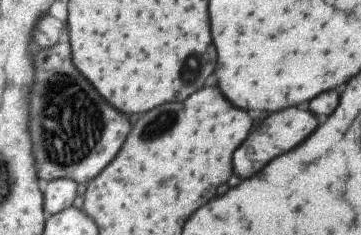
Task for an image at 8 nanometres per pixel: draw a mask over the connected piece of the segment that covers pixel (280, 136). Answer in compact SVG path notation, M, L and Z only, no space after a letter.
M290 107L290 109L282 109L280 115L272 113L268 115L250 135L248 139L238 147L238 151L234 151L232 155L232 167L234 173L242 179L258 173L270 159L278 157L278 153L286 153L290 149L294 149L298 143L302 143L314 129L318 127L318 121L314 115L310 115L304 109L298 107Z

